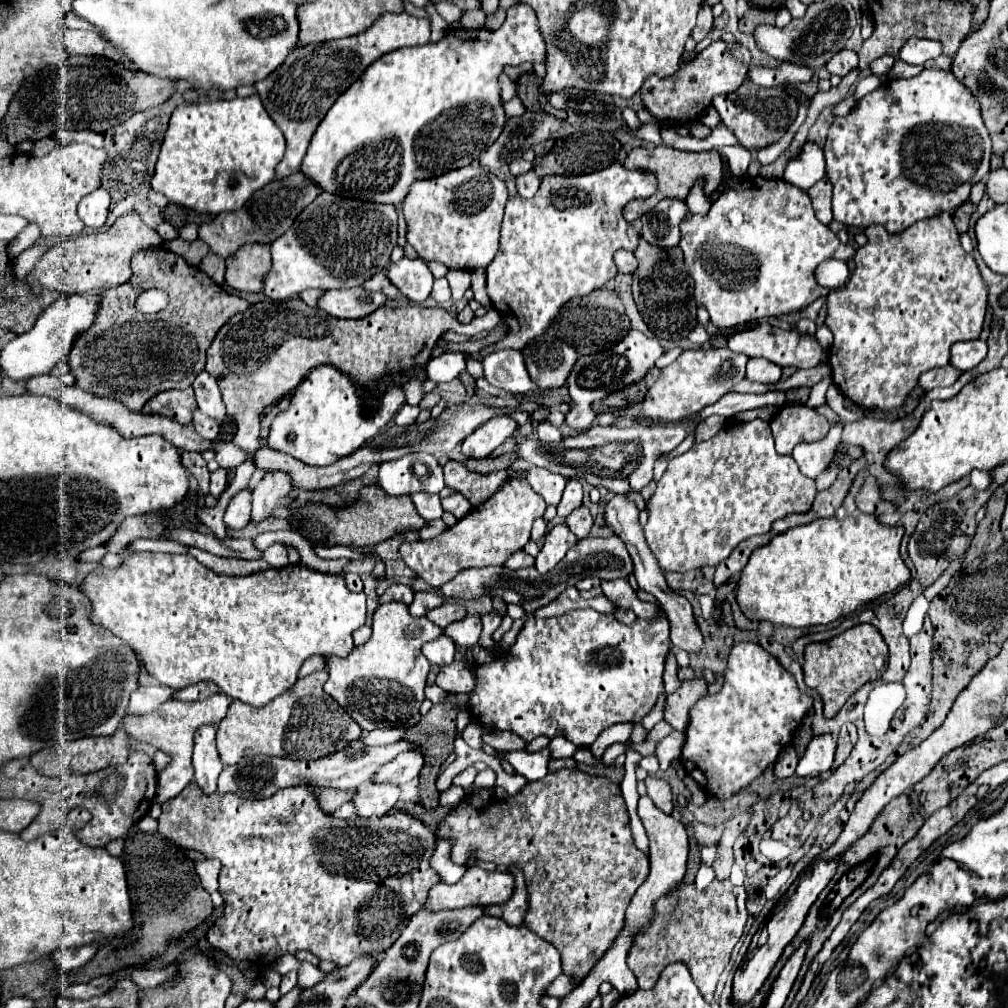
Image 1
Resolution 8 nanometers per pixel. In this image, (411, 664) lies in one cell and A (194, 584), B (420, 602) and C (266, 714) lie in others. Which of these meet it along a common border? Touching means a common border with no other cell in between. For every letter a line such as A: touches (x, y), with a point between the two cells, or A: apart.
A: touches (338, 656)
B: touches (413, 615)
C: touches (338, 702)

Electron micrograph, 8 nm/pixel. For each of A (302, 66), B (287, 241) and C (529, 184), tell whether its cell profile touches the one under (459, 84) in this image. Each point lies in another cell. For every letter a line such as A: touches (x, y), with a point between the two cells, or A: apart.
A: touches (348, 87)
B: touches (358, 200)
C: apart

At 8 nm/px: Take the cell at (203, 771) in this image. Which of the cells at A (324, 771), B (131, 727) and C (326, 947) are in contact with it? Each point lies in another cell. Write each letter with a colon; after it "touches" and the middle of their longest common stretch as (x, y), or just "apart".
A: touches (218, 778)
B: touches (193, 747)
C: touches (202, 789)

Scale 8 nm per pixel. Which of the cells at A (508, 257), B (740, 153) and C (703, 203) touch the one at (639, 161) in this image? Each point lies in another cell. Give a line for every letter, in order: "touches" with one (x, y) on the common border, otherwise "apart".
A: touches (638, 198)
B: touches (722, 159)
C: touches (702, 190)

